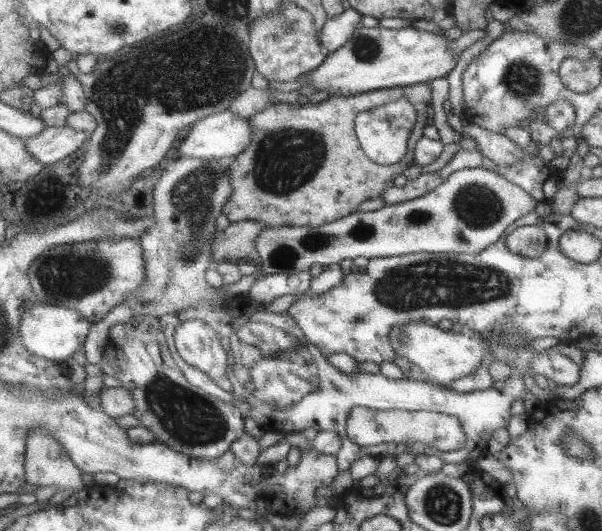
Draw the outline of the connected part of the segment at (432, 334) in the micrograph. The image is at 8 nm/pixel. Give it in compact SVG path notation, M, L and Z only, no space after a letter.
M419 319L393 327L388 336L397 355L416 363L425 372L425 375L429 375L431 382L440 386L448 385L465 375L471 375L479 367L479 363L490 357L489 348L481 335L467 331L444 331L435 323L427 323Z

